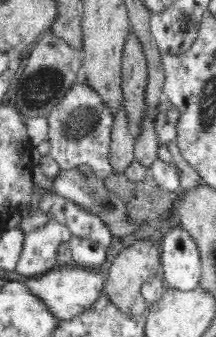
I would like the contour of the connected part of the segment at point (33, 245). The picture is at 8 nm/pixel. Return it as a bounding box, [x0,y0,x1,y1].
[16,219,72,278]

